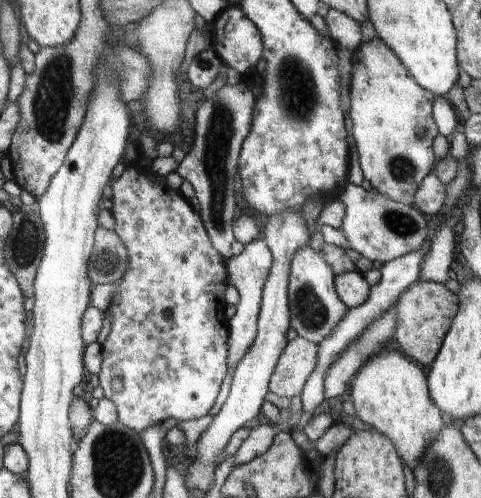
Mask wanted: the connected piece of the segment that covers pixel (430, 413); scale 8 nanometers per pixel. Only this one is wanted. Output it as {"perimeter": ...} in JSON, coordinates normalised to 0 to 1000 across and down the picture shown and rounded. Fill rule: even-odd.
{"perimeter":[[[807,697],[753,731],[732,763],[726,791],[753,853],[775,857],[813,880],[830,902],[832,920],[859,950],[865,936],[879,934],[888,904],[904,892],[923,851],[913,815],[898,807],[896,791],[890,791],[890,765],[877,747],[877,733],[861,731],[846,713]]]}

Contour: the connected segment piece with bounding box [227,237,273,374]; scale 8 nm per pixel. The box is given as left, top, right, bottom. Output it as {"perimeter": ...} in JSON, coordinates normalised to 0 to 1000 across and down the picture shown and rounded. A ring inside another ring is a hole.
{"perimeter":[[[549,476],[532,478],[507,492],[507,500],[491,516],[476,520],[472,536],[476,538],[476,558],[480,570],[493,576],[497,584],[497,608],[491,612],[493,624],[480,641],[480,685],[474,691],[480,695],[474,711],[474,751],[486,743],[495,743],[495,735],[520,695],[528,691],[534,673],[534,643],[538,637],[538,622],[543,616],[543,598],[547,574],[557,562],[561,550],[568,518],[557,498]]]}

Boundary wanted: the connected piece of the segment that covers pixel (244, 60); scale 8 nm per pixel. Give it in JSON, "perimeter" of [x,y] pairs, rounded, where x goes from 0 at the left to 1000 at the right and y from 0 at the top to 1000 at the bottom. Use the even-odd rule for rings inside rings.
{"perimeter":[[[480,8],[445,48],[445,98],[503,153],[520,147],[547,112],[549,86],[538,54],[495,8]]]}

